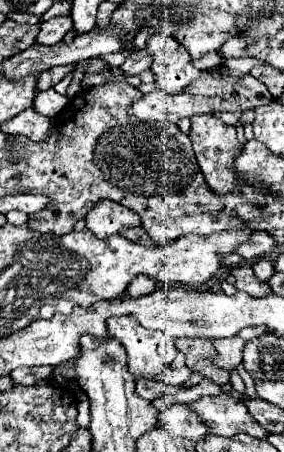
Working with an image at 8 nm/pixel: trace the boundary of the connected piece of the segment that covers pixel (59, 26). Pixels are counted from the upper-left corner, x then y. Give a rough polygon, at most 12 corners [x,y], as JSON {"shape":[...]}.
{"shape":[[53,17],[41,25],[35,43],[55,45],[73,27],[71,17]]}

